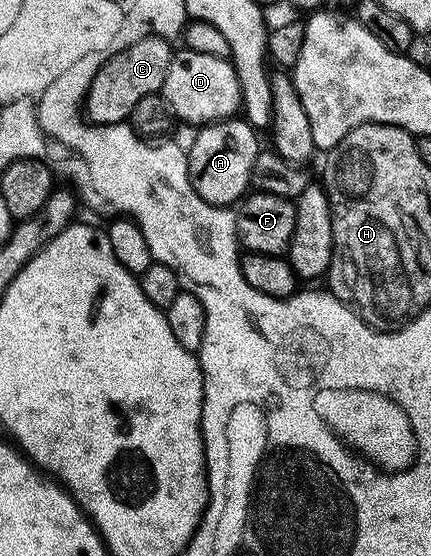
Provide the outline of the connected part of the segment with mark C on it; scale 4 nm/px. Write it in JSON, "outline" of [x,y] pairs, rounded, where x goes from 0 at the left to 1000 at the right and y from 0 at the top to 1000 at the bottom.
{"outline":[[[343,67],[323,77],[299,81],[295,92],[267,99],[230,128],[206,165],[202,210],[218,227],[288,225],[302,216],[306,201],[341,173],[371,169],[387,149],[387,128],[406,101],[394,76],[378,67]]]}

